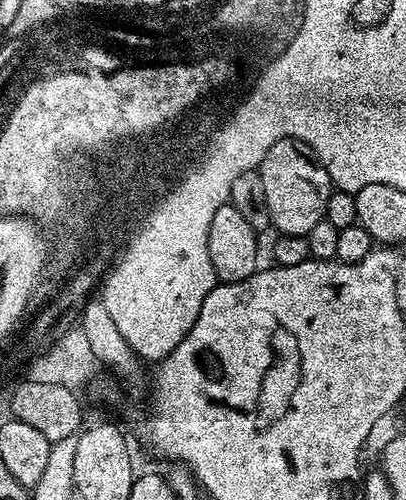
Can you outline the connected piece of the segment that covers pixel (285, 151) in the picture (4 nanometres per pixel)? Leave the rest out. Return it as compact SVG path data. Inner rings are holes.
M280 140L267 150L267 158L263 158L259 171L270 225L277 227L281 236L308 236L311 226L323 220L327 210L331 185L324 168L306 155L297 141Z

